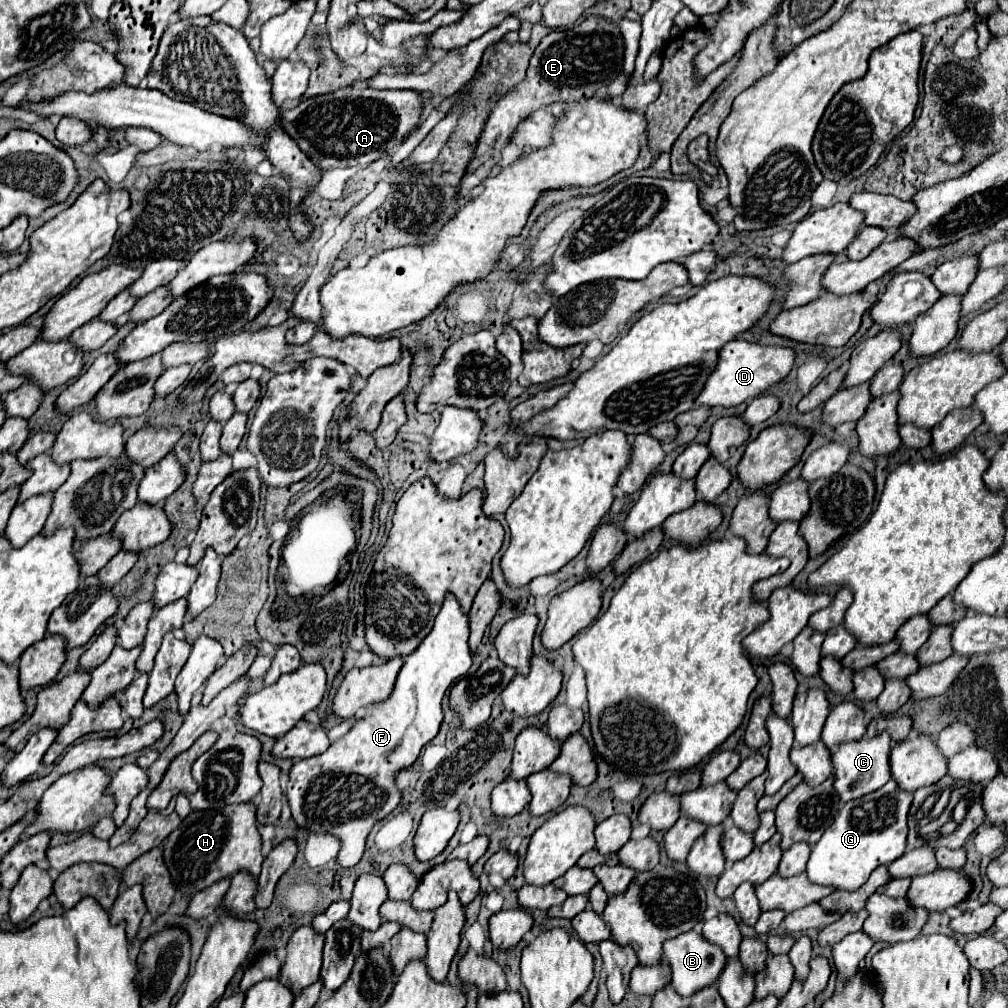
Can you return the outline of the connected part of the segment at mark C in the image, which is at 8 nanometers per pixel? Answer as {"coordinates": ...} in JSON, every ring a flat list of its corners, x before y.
{"coordinates":[[882,732,874,738,860,738,856,742,840,742,838,750,832,754,832,764,836,768,836,782,834,788,842,802,848,802,852,798,860,798,864,794,870,794,872,790,878,790,892,778,890,774,890,734]]}

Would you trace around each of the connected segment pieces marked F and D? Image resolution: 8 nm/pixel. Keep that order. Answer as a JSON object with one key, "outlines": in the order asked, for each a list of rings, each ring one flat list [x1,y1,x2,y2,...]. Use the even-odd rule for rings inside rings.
{"outlines":[[[450,594,428,638,424,638,416,654,404,660,392,694,374,706,374,710,356,718,350,732,332,742,326,752,298,760,292,766,286,788,292,818,296,826,312,834,328,832,336,836,340,840,336,862,342,868,352,868,360,862,374,824,390,816,400,804,402,792,394,782,396,776,404,768,410,768,420,750,436,738,444,720,442,698,450,684,464,676,470,666,468,614,460,610,460,604]],[[732,340,724,344,718,352,718,362,708,380,704,382,702,392,696,396,694,406,706,406,706,408,734,408,746,402,748,398,760,396,764,390,768,390,772,384,780,382,788,376,796,354,790,348,780,346,760,346,750,344,742,340]]]}

